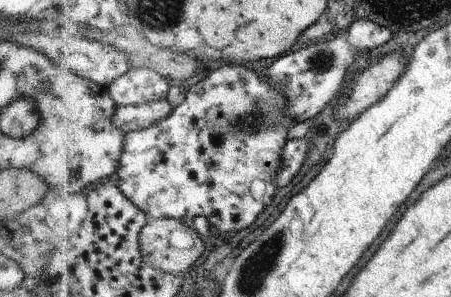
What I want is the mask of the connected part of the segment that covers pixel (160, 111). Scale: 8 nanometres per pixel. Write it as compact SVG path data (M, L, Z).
M167 99L142 105L119 106L114 116L114 123L126 134L163 122L175 109Z

